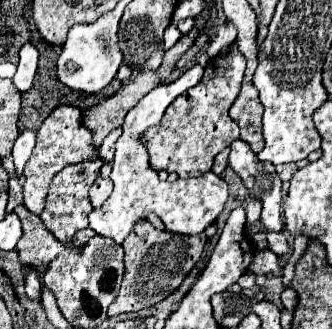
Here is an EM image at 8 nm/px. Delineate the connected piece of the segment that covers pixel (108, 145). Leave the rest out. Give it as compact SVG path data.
M115 128L107 137L105 137L105 141L103 141L103 145L99 147L99 157L101 159L105 159L105 162L111 162L114 158L115 153L115 141L117 141L117 137L122 134L122 128Z

